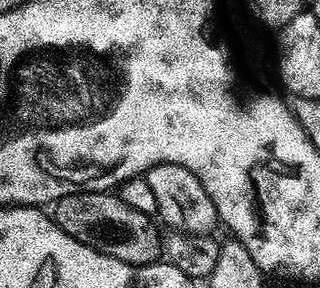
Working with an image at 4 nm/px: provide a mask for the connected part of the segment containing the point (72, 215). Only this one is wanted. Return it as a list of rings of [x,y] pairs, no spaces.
[[[79,191],[67,195],[56,200],[54,218],[63,231],[70,233],[70,237],[118,261],[126,261],[141,267],[161,258],[162,237],[159,232],[156,233],[157,224],[153,216],[138,213],[138,209],[130,209],[130,205],[126,205],[126,201],[122,201],[119,194],[107,191]]]

